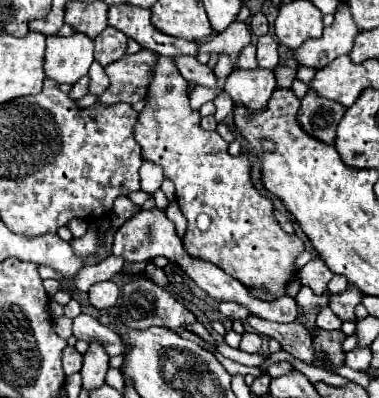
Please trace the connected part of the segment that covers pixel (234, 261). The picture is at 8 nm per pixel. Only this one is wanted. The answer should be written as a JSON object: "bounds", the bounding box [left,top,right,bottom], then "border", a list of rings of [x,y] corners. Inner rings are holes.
{"bounds":[133,55,305,297],"border":[[[157,55],[155,65],[153,65],[153,79],[147,89],[147,103],[137,117],[133,135],[135,135],[135,141],[141,145],[143,159],[163,167],[163,177],[175,183],[177,203],[181,207],[181,213],[189,221],[187,233],[183,237],[183,245],[187,253],[191,257],[199,257],[221,267],[225,273],[241,281],[245,287],[265,289],[273,293],[275,297],[281,297],[283,285],[287,285],[287,281],[295,277],[293,261],[301,251],[305,251],[303,241],[297,235],[287,235],[279,227],[273,215],[275,207],[271,199],[267,199],[253,187],[251,175],[249,175],[251,161],[247,153],[241,153],[237,157],[229,155],[227,151],[229,143],[217,131],[201,129],[199,123],[201,123],[201,117],[189,105],[187,81],[181,77],[179,69],[175,67],[175,61],[171,57]]]}

